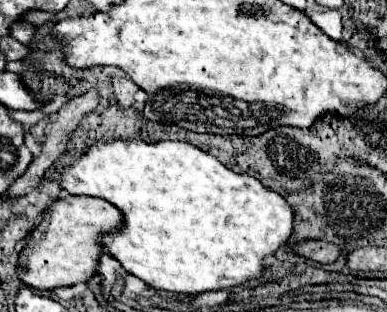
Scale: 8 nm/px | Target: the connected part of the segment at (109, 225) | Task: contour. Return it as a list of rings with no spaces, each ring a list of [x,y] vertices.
[[[70,195],[56,201],[44,213],[42,221],[20,253],[20,265],[26,269],[20,271],[20,279],[40,291],[54,291],[58,287],[88,283],[98,273],[98,263],[104,253],[102,245],[98,245],[98,233],[118,229],[118,225],[122,225],[120,219],[122,213],[98,197]]]

